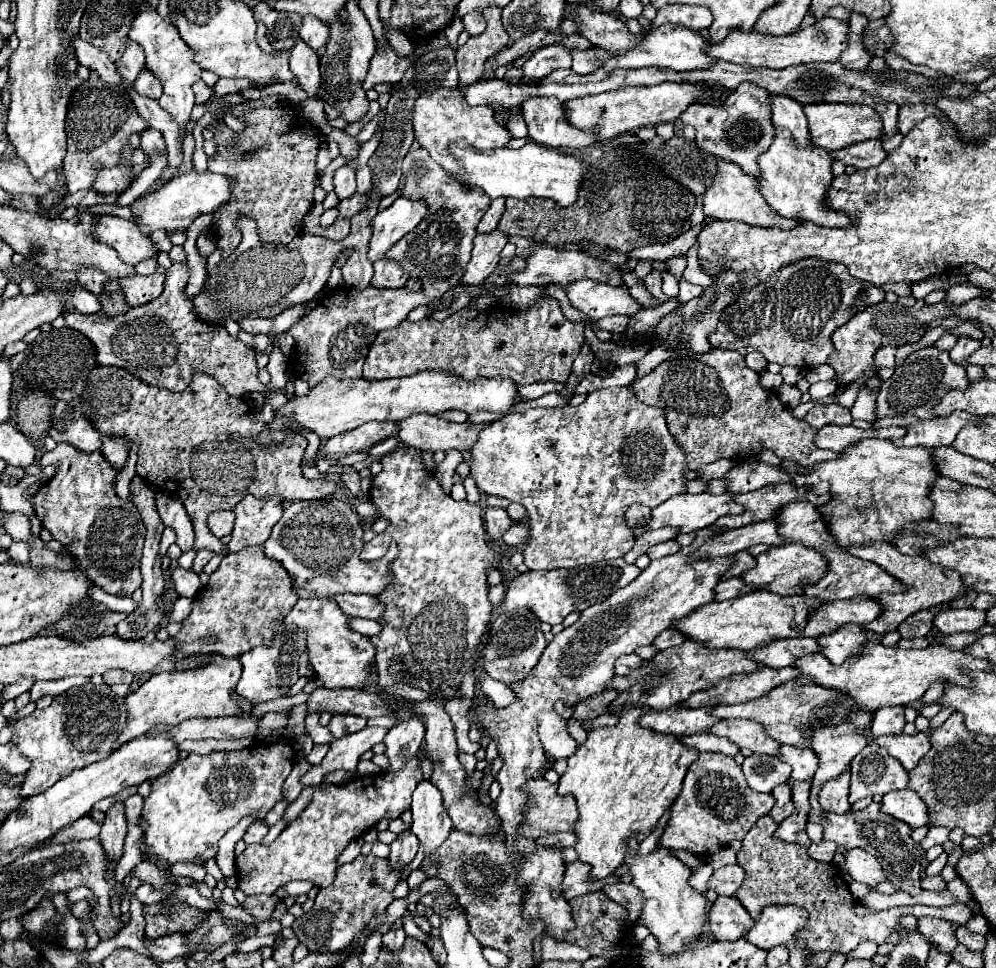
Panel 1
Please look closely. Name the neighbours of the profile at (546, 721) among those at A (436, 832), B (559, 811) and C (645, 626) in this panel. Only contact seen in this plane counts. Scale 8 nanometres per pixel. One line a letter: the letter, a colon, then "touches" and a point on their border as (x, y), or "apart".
A: apart
B: apart
C: touches (537, 728)

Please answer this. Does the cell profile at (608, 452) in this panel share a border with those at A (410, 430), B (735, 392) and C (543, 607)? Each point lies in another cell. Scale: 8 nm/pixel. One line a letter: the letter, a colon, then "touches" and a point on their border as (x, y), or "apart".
A: touches (477, 437)
B: touches (664, 420)
C: touches (575, 566)

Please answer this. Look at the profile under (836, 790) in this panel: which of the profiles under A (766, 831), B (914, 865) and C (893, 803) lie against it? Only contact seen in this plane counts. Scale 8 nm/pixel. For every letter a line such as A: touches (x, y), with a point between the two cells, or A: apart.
A: apart
B: touches (837, 812)
C: apart

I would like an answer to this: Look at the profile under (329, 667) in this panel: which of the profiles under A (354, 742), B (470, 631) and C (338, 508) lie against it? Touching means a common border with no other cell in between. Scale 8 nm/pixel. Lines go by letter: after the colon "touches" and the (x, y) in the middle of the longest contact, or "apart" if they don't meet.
A: apart
B: touches (374, 653)
C: touches (315, 596)

